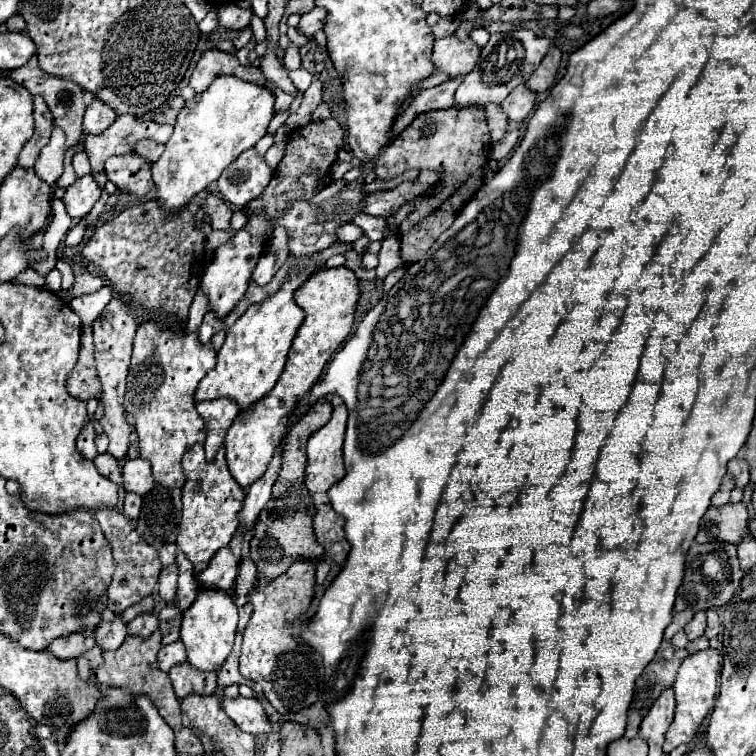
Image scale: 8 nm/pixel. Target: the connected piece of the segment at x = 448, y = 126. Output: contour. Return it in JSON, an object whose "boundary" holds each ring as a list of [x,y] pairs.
{"boundary":[[[481,105],[471,107],[447,107],[421,113],[401,135],[393,139],[389,147],[381,151],[375,161],[377,179],[393,179],[407,169],[437,169],[443,189],[437,195],[421,199],[415,211],[401,223],[397,237],[401,241],[401,257],[407,265],[419,261],[427,249],[447,231],[459,211],[469,203],[483,185],[483,169],[489,159],[489,129],[485,121],[485,109]]]}

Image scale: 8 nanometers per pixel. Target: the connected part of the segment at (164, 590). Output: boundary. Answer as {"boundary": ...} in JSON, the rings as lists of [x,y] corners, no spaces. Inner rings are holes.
{"boundary":[[[171,563],[171,565],[161,569],[161,575],[159,575],[159,595],[167,603],[173,603],[175,587],[177,587],[177,575],[179,575],[179,565],[177,563]]]}

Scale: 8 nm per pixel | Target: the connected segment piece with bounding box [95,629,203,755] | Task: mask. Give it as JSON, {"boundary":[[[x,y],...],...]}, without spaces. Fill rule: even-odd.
{"boundary":[[[155,629],[149,637],[135,637],[135,635],[127,635],[127,639],[123,641],[123,645],[117,651],[103,651],[103,665],[99,665],[95,669],[95,681],[101,685],[101,689],[105,687],[125,687],[131,689],[133,693],[143,693],[147,697],[153,699],[153,703],[157,705],[159,713],[163,715],[163,719],[167,723],[173,725],[175,731],[175,747],[177,753],[189,753],[189,755],[199,755],[203,753],[203,745],[201,739],[181,723],[181,707],[179,707],[179,699],[173,691],[171,679],[167,673],[159,671],[157,665],[157,651],[161,647],[161,631]]]}

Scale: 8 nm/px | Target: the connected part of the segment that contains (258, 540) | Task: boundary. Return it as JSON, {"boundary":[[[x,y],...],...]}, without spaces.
{"boundary":[[[319,399],[287,433],[285,441],[285,451],[283,451],[283,465],[277,483],[273,485],[273,497],[265,505],[265,509],[259,513],[255,529],[253,529],[253,539],[251,539],[251,559],[257,565],[257,571],[267,579],[273,581],[279,575],[283,575],[291,563],[299,559],[309,559],[317,561],[325,555],[323,547],[317,543],[315,533],[313,533],[313,517],[315,517],[315,503],[313,497],[309,495],[305,483],[305,467],[307,467],[307,451],[305,445],[309,437],[331,419],[331,403],[327,399]]]}

